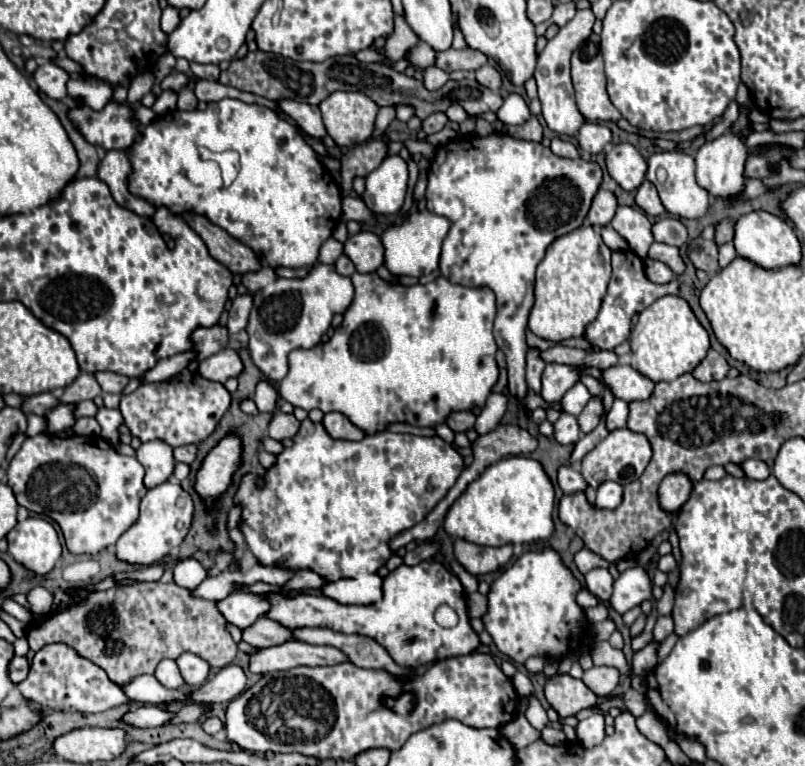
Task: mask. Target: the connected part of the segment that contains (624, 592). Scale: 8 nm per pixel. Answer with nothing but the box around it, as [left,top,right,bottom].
[610,567,652,615]

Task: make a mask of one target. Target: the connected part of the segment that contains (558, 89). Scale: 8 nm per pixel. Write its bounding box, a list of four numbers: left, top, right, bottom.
[534,9,594,135]

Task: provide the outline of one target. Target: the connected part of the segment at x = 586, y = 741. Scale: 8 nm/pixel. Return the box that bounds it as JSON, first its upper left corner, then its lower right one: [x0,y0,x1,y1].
[576,715,606,747]

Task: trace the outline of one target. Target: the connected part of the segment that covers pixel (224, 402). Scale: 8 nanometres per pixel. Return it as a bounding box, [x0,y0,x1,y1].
[120,369,232,447]

